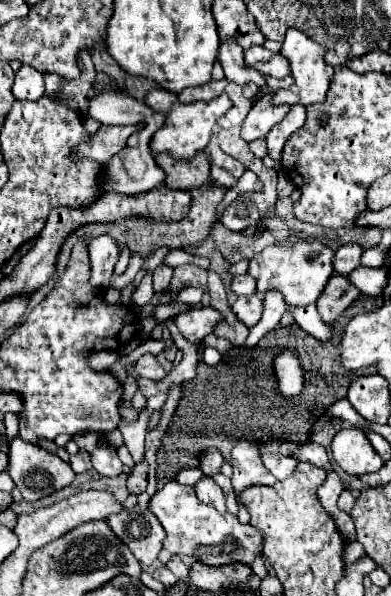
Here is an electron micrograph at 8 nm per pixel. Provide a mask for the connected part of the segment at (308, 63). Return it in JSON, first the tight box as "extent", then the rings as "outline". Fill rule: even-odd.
{"extent":[274,29,334,105],"outline":[[[288,29],[280,53],[290,61],[290,69],[292,69],[292,75],[294,75],[294,85],[290,89],[278,91],[274,95],[276,105],[282,105],[282,103],[288,103],[288,105],[294,105],[294,103],[314,105],[314,103],[324,101],[326,99],[326,91],[330,87],[330,79],[334,75],[334,67],[324,61],[326,49],[322,45],[318,45],[316,41],[312,41],[306,33],[298,31],[298,29]]]}

